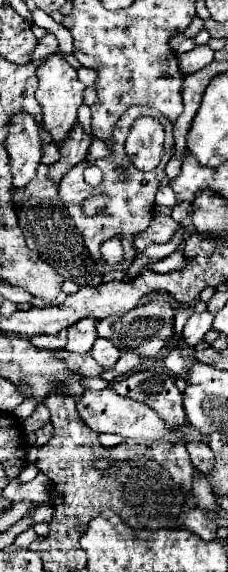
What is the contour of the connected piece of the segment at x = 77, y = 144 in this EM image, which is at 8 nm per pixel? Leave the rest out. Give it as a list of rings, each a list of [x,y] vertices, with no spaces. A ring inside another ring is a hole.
[[[77,123],[77,125],[71,129],[67,141],[63,141],[63,147],[59,149],[59,151],[61,151],[61,159],[59,159],[57,163],[49,165],[49,177],[51,177],[51,181],[59,183],[59,179],[61,179],[73,165],[77,165],[79,161],[83,161],[85,155],[87,155],[87,151],[89,151],[91,141],[93,141],[93,137],[91,137],[89,133],[85,133],[83,127]]]

